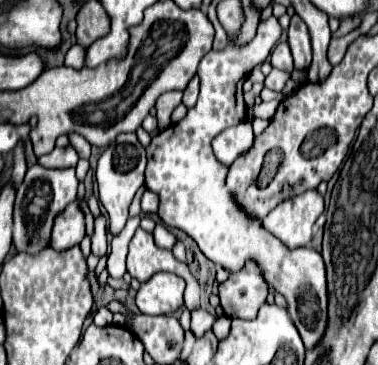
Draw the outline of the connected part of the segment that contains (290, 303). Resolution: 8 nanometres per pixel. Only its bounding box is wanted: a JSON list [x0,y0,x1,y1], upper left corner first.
[145,17,329,349]

